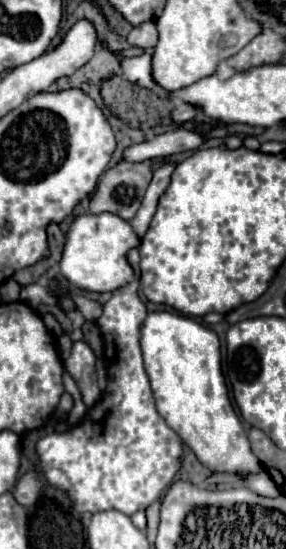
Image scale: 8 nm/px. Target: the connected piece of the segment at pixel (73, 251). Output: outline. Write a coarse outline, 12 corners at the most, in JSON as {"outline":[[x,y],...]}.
{"outline":[[117,214],[71,222],[63,276],[91,292],[135,280],[141,238]]}

